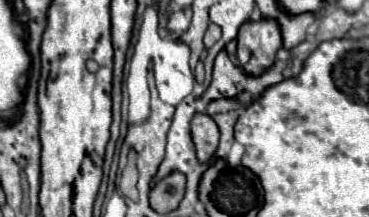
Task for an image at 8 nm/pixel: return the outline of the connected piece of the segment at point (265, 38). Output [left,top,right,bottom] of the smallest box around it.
[238,19,282,75]

